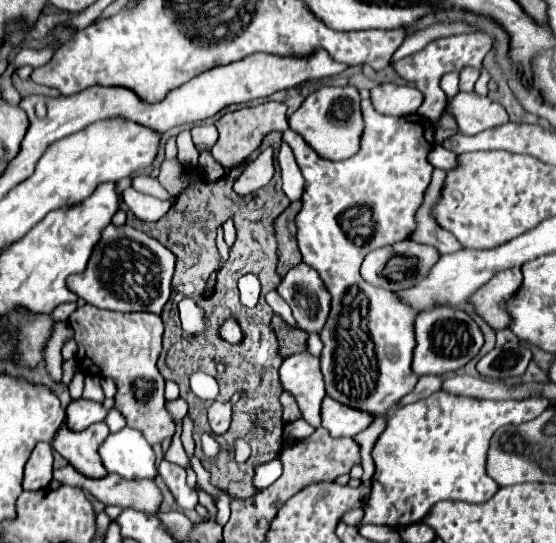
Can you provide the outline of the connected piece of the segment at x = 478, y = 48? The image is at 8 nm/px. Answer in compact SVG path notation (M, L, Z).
M485 32L477 34L461 34L461 36L449 36L449 38L439 38L429 42L421 52L415 52L411 56L405 56L397 62L393 62L393 70L407 82L415 84L417 90L423 94L423 104L425 104L425 116L431 118L433 122L441 116L443 106L445 106L445 92L439 88L439 80L447 72L459 72L465 66L481 68L481 62L485 54L493 48L495 38Z

